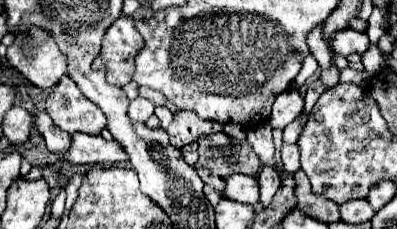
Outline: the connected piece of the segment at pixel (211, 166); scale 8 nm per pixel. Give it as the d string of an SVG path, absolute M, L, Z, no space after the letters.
M223 132L201 136L197 142L199 160L195 164L195 170L203 178L203 182L215 188L219 194L223 194L225 190L229 174L259 174L259 158L247 142L235 142Z

